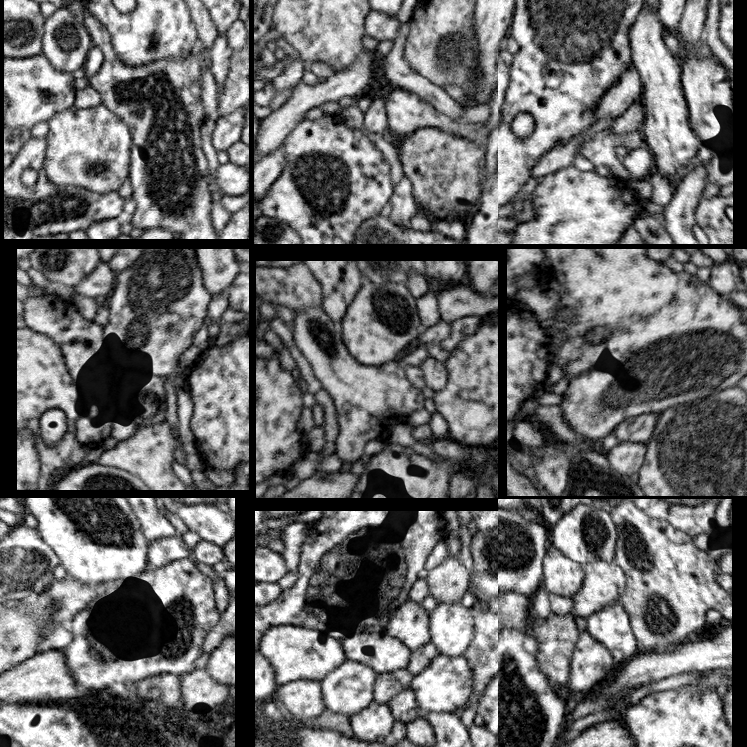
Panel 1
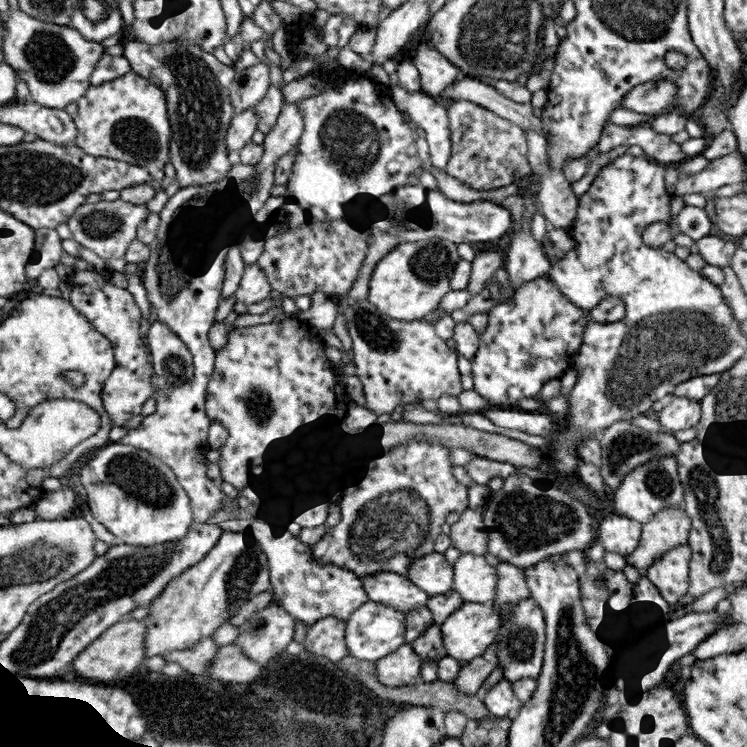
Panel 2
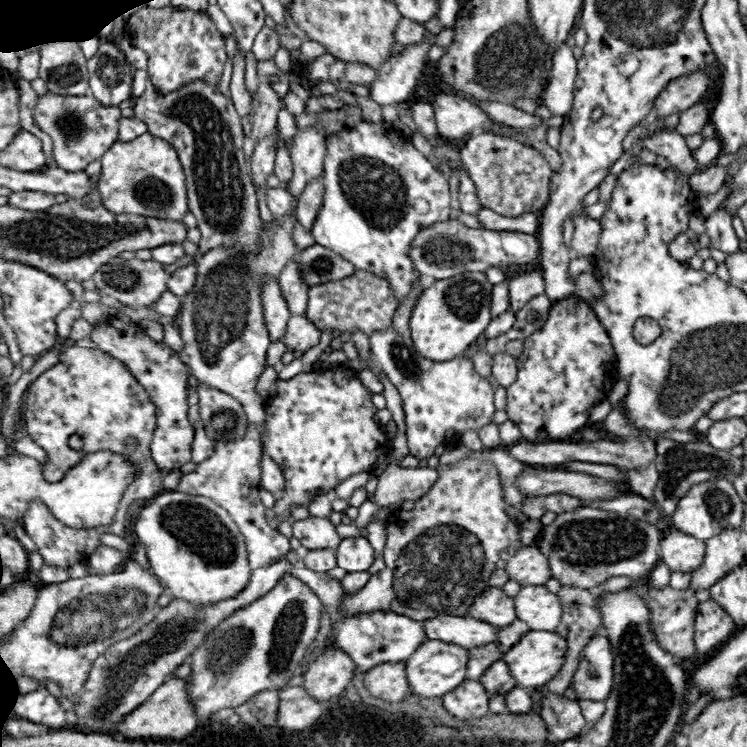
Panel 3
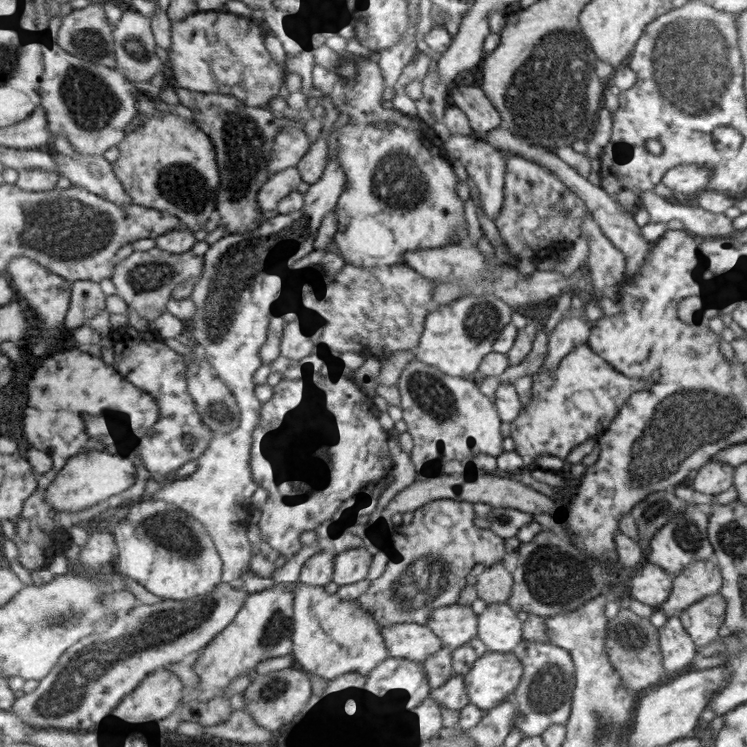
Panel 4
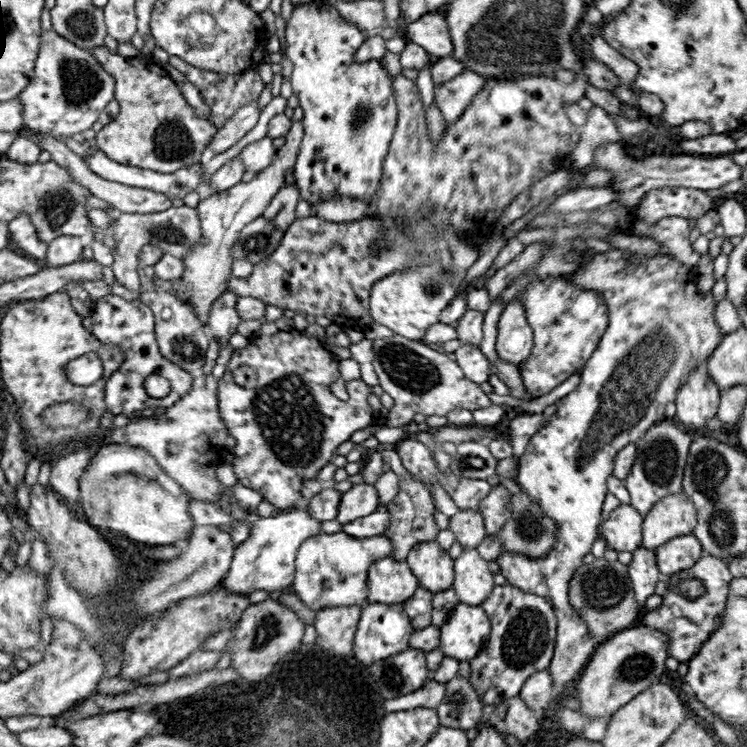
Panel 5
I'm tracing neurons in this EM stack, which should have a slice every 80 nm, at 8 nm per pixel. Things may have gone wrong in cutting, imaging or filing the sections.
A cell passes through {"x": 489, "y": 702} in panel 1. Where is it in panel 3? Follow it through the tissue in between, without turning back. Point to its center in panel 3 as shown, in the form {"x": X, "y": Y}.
{"x": 595, "y": 679}

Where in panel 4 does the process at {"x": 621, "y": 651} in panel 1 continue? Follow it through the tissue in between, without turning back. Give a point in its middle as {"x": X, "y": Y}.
{"x": 702, "y": 621}

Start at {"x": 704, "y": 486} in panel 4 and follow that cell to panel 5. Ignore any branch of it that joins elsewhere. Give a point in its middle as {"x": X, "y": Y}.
{"x": 697, "y": 401}

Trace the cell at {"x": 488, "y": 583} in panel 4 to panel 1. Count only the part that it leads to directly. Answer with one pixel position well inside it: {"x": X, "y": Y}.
{"x": 450, "y": 581}

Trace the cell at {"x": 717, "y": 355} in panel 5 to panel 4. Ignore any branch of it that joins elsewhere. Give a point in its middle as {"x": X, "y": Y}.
{"x": 737, "y": 454}

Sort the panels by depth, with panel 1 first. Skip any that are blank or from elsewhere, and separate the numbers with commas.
1, 3, 2, 4, 5

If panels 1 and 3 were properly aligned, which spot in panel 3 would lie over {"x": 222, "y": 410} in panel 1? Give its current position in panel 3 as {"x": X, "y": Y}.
{"x": 297, "y": 431}

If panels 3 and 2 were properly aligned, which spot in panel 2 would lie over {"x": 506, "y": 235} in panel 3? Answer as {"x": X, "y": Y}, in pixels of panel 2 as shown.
{"x": 475, "y": 206}

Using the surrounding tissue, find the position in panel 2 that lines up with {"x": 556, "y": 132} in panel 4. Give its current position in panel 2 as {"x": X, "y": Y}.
{"x": 505, "y": 72}

